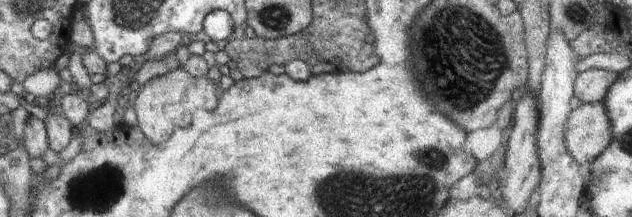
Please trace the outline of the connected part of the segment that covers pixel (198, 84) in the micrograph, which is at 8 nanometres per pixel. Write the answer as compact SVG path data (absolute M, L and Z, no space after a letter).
M182 67L174 69L166 75L150 79L139 94L133 95L134 109L138 125L152 145L164 145L176 128L190 127L195 113L200 109L212 111L216 109L218 97L214 83L208 77L192 77Z

